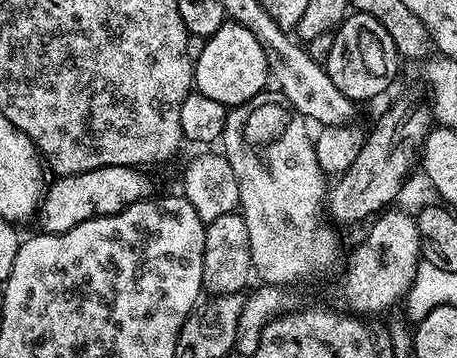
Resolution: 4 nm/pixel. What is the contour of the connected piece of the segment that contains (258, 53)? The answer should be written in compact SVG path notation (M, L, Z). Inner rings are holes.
M229 20L223 22L221 28L206 39L200 56L193 59L193 64L197 93L208 96L208 100L216 100L223 108L239 106L263 93L270 78L270 69L264 48L260 48L260 40L256 40L248 28Z

